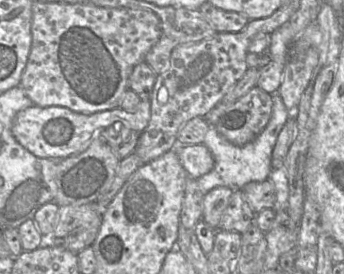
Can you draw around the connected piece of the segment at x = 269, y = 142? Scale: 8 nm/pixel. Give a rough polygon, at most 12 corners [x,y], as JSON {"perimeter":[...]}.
{"perimeter":[[271,95],[269,123],[236,146],[209,128],[203,145],[215,164],[196,179],[203,195],[241,190],[272,171],[274,146],[291,113]]}

